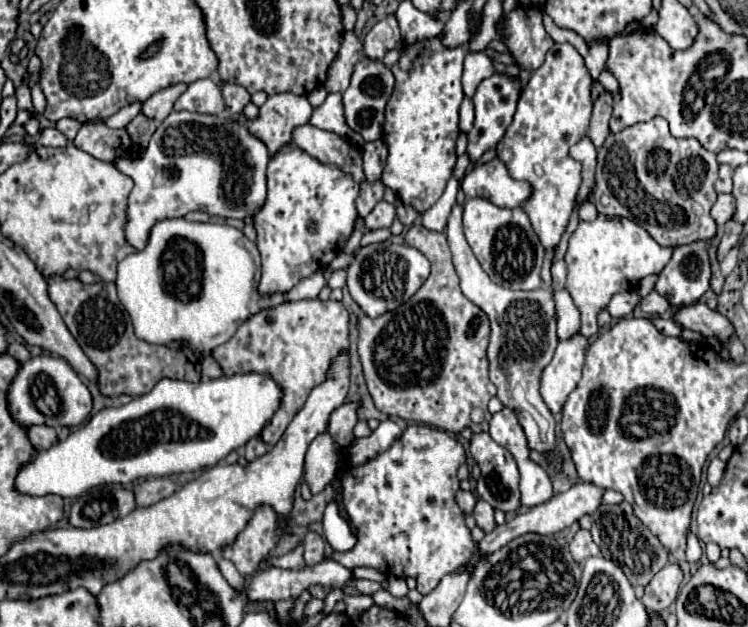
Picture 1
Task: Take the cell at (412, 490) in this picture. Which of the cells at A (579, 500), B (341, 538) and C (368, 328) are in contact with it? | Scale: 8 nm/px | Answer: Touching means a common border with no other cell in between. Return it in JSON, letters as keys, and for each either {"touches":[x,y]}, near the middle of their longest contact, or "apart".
{"A":{"touches":[480,549]},"B":{"touches":[354,546]},"C":{"touches":[433,426]}}

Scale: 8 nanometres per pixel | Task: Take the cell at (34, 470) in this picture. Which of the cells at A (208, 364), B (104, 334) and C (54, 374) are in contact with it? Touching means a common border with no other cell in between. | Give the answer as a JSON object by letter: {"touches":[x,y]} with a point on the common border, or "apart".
{"A":{"touches":[212,378]},"B":{"touches":[167,378]},"C":{"touches":[84,422]}}

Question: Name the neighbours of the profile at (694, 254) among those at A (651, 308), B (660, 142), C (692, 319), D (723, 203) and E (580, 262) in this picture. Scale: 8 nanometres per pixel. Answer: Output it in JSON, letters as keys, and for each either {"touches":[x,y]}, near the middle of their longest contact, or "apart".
{"A":{"touches":[665,297]},"B":{"touches":[691,242]},"C":{"touches":[685,305]},"D":"apart","E":{"touches":[668,261]}}

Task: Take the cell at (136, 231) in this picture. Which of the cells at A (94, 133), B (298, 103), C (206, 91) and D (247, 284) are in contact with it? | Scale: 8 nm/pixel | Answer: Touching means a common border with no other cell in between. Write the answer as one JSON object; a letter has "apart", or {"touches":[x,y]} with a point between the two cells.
{"A":{"touches":[122,157]},"B":{"touches":[253,135]},"C":{"touches":[198,112]},"D":{"touches":[154,224]}}

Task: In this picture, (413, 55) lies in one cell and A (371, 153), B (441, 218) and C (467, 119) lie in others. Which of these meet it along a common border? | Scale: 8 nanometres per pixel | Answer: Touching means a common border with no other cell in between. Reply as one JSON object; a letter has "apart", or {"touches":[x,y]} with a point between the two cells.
{"A":{"touches":[386,156]},"B":{"touches":[439,197]},"C":{"touches":[458,115]}}

